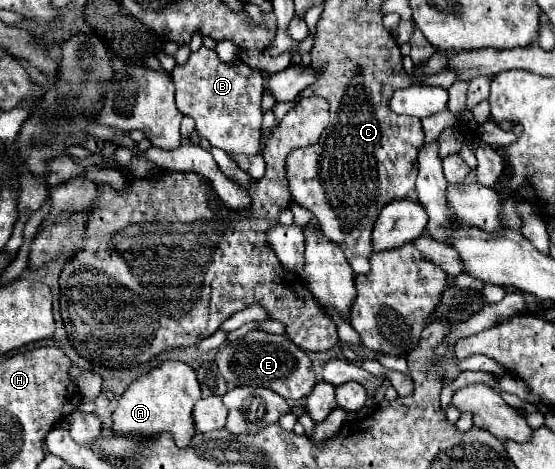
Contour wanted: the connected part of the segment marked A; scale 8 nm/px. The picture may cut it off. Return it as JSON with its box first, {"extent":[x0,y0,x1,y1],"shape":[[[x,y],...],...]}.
{"extent":[111,360,201,448],"shape":[[[167,360],[159,368],[153,368],[145,376],[139,376],[129,384],[125,394],[119,398],[119,406],[113,412],[111,432],[117,436],[155,438],[161,432],[169,432],[179,448],[187,448],[191,438],[197,434],[193,420],[193,406],[201,398],[195,370],[183,362]]]}

